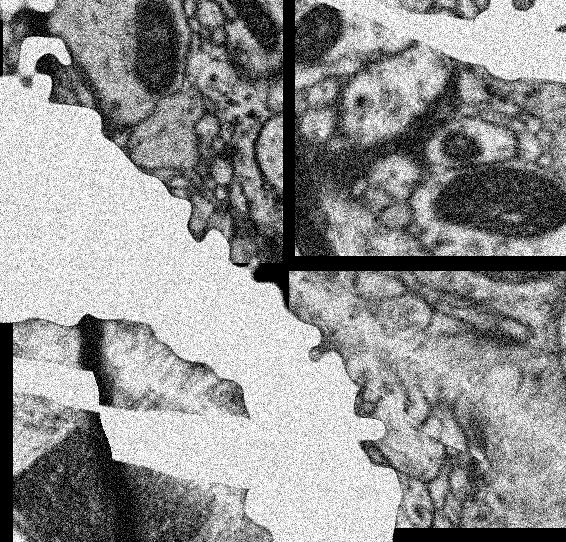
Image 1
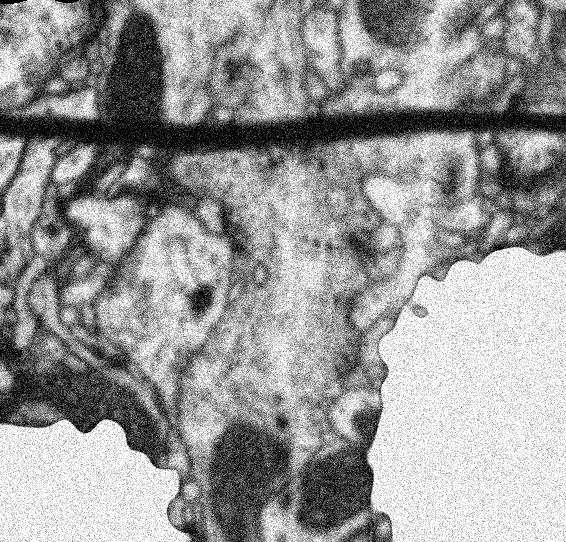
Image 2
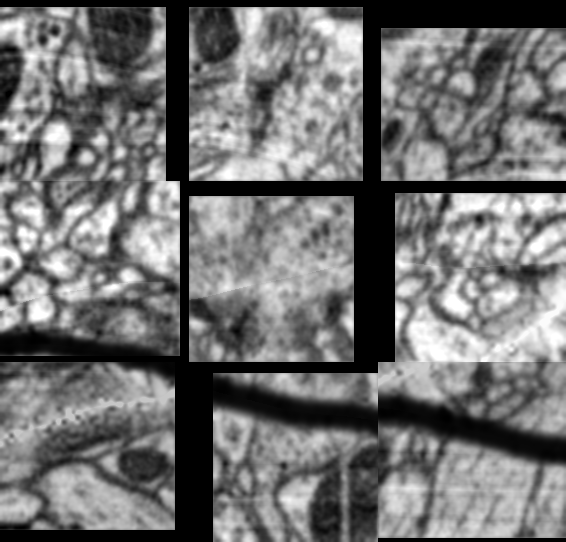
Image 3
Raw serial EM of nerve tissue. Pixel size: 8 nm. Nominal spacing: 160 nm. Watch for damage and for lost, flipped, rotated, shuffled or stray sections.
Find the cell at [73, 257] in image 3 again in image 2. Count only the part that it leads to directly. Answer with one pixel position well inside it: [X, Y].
[109, 223]

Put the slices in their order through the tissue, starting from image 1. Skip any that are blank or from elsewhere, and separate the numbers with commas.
1, 2, 3

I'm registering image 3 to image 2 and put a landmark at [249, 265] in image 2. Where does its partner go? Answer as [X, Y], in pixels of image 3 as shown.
[214, 354]

